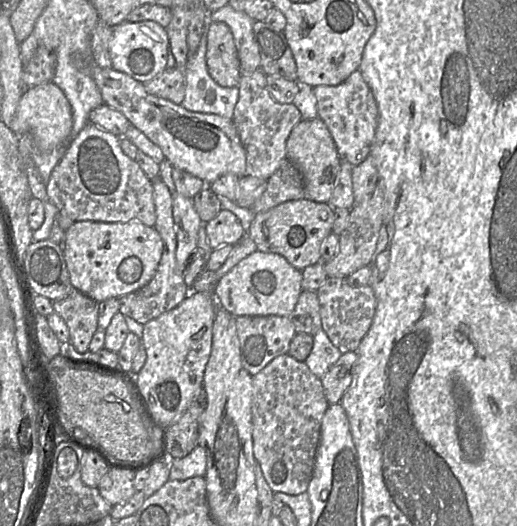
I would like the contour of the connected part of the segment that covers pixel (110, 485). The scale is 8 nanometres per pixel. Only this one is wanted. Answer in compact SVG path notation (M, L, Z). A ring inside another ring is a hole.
M109 469L97 486L100 495L111 506L127 501L136 492L133 486L135 474L130 470Z

